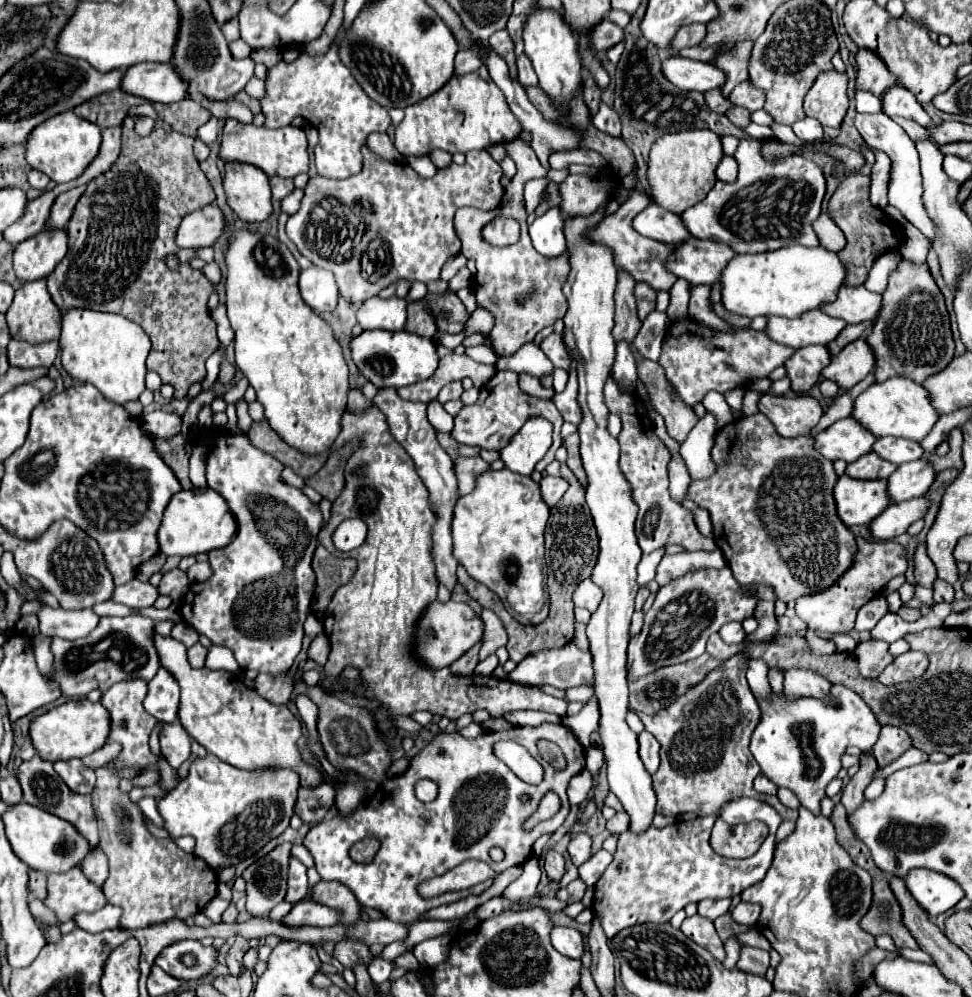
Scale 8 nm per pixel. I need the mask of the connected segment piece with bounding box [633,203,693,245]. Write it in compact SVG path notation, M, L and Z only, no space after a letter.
M649 205L647 209L643 209L635 221L633 221L635 229L639 233L643 233L645 237L651 237L655 241L663 241L663 243L685 243L687 239L691 239L693 235L687 231L687 227L683 225L681 215L675 215L667 209L661 209L659 205Z

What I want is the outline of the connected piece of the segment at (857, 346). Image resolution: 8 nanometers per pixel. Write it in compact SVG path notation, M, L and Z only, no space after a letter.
M861 337L849 343L839 355L831 359L831 363L823 369L823 377L835 381L841 389L851 389L861 379L865 379L873 367L875 355L867 345L867 341Z

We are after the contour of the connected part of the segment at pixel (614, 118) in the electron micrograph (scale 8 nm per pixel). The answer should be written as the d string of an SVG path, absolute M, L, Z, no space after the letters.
M601 103L599 113L593 117L593 125L595 125L599 131L605 131L607 135L621 137L619 115L613 111L613 107L609 107L609 105L605 105L605 103Z

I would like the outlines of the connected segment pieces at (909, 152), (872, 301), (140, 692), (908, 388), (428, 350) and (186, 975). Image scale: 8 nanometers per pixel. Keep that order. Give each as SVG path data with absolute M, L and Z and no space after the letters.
M857 113L855 127L859 129L861 137L875 149L885 151L893 163L891 183L889 183L889 203L895 205L921 233L925 233L927 239L935 237L935 227L931 225L931 219L927 217L925 205L923 205L923 187L921 187L921 173L919 173L919 155L915 149L915 143L909 139L909 135L899 127L889 115L885 113Z
M847 287L839 289L839 297L823 309L827 315L841 317L847 323L875 321L881 311L881 295L867 291L865 287Z
M129 679L129 681L119 681L115 685L111 685L111 689L107 689L103 693L103 707L109 709L111 713L111 733L109 739L117 741L123 745L123 751L119 753L117 761L119 765L139 765L139 769L147 769L149 765L155 765L159 759L149 751L149 735L153 731L153 727L157 725L157 719L151 717L145 709L143 709L143 699L147 695L147 681L143 679Z
M891 377L885 383L873 383L865 393L857 397L853 417L877 437L891 435L921 441L937 423L939 413L931 405L931 395L923 385L907 377Z
M363 331L351 343L351 355L357 369L369 377L375 387L405 387L429 379L439 365L433 339L413 335L409 331Z
M181 939L167 945L155 957L155 965L175 979L189 981L207 975L215 965L215 957L217 951L213 947L203 947L195 939Z

